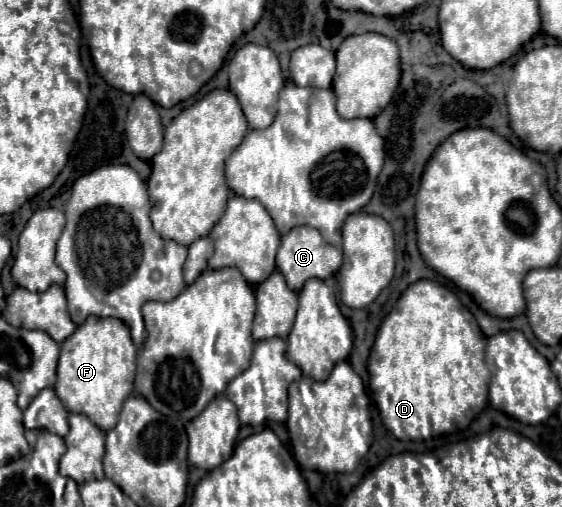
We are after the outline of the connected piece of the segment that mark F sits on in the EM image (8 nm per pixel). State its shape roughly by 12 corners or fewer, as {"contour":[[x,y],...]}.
{"contour":[[90,316],[60,344],[56,394],[100,430],[134,392],[136,346]]}

